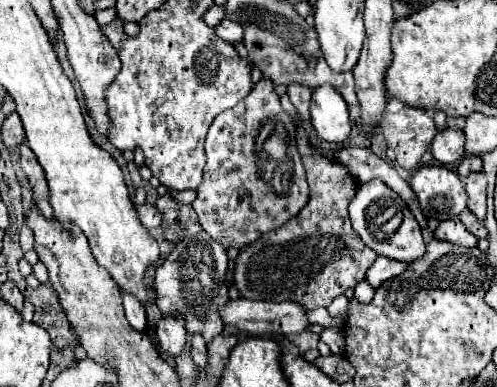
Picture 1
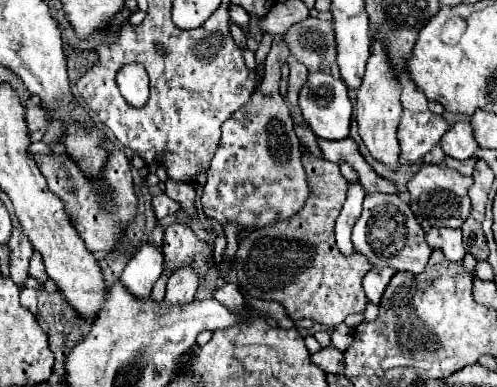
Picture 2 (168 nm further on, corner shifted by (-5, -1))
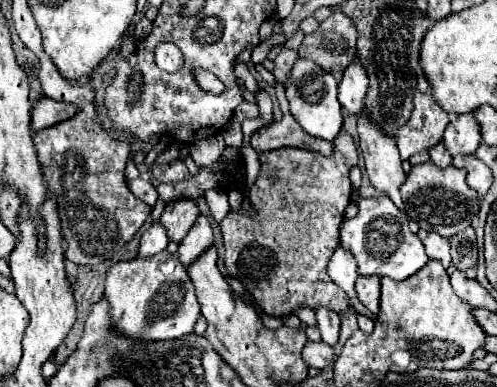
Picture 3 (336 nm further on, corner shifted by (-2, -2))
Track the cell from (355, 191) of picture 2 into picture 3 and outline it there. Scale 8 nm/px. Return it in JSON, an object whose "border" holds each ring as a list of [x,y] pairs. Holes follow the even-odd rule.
{"border":[[[339,245],[327,265],[327,275],[347,293],[349,301],[352,303],[355,311],[360,315],[367,315],[371,319],[375,319],[375,315],[367,310],[367,308],[359,301],[355,292],[355,279],[357,279],[357,267],[355,267],[355,259],[351,259],[351,253],[347,249],[343,249],[343,245]]]}

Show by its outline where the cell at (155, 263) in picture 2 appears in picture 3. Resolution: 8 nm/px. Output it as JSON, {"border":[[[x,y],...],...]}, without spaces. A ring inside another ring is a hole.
{"border":[[[155,223],[155,225],[151,225],[151,227],[141,235],[137,257],[149,259],[149,257],[157,255],[159,251],[165,251],[167,243],[169,243],[169,239],[167,239],[167,235],[165,235],[165,229],[161,227],[161,223]]]}

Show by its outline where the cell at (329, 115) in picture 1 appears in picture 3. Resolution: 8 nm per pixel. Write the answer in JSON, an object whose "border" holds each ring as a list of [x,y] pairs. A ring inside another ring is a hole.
{"border":[[[297,59],[291,77],[287,79],[285,85],[287,85],[285,95],[291,105],[291,115],[303,127],[303,131],[307,131],[313,137],[333,141],[343,127],[341,103],[337,99],[337,79],[329,71],[323,71],[319,65],[315,65],[313,61]]]}

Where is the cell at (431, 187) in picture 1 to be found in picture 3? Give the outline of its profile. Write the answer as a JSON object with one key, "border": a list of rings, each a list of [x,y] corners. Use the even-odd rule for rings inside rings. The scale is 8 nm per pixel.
{"border":[[[431,161],[413,165],[407,175],[407,181],[401,185],[401,197],[409,219],[417,221],[421,229],[435,231],[447,239],[457,235],[465,227],[469,227],[473,217],[479,211],[479,197],[475,191],[467,187],[465,177],[467,177],[467,171],[457,167],[439,169]]]}

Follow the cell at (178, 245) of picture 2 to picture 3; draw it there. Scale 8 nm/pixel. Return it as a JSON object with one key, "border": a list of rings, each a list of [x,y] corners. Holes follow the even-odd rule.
{"border":[[[183,199],[183,201],[169,203],[161,215],[161,223],[163,223],[163,229],[167,231],[169,241],[181,243],[187,231],[193,227],[197,215],[199,215],[199,209],[193,201]]]}

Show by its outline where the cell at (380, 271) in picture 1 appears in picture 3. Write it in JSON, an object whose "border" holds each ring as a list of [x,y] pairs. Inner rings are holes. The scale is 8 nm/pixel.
{"border":[[[363,275],[357,277],[355,283],[355,291],[359,301],[375,315],[379,311],[379,295],[381,295],[381,279],[375,279],[371,275],[371,279],[363,279]]]}

